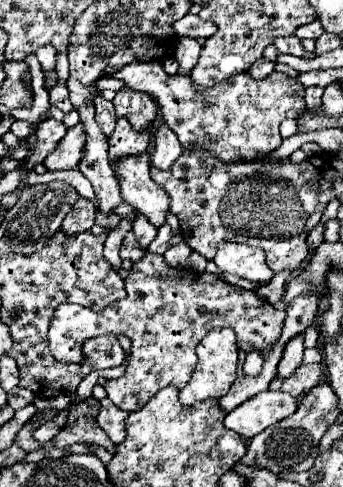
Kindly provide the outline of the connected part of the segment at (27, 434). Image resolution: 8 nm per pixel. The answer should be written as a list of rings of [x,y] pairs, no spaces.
[[[27,422],[21,430],[19,430],[19,434],[17,434],[17,444],[23,448],[23,450],[27,450],[27,452],[33,452],[33,450],[37,450],[37,448],[41,448],[41,444],[37,444],[35,440],[33,440],[33,430],[35,430],[37,426],[35,424],[31,424],[31,422]]]

